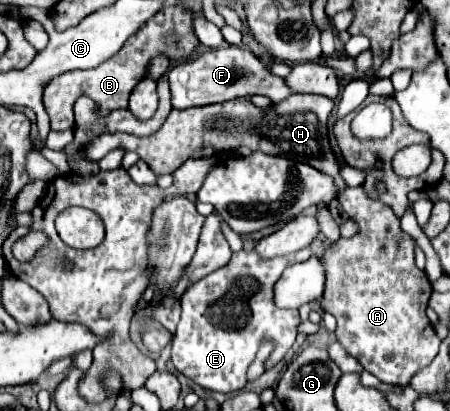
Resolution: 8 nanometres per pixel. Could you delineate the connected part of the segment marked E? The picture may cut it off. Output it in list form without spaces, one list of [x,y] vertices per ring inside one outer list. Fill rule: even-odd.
[[[238,251],[230,263],[190,285],[180,299],[182,319],[172,339],[174,367],[210,391],[232,393],[246,387],[248,367],[262,343],[274,343],[266,369],[276,365],[292,347],[300,325],[296,309],[280,309],[274,303],[274,285],[288,263],[286,255],[262,259],[256,251]]]

